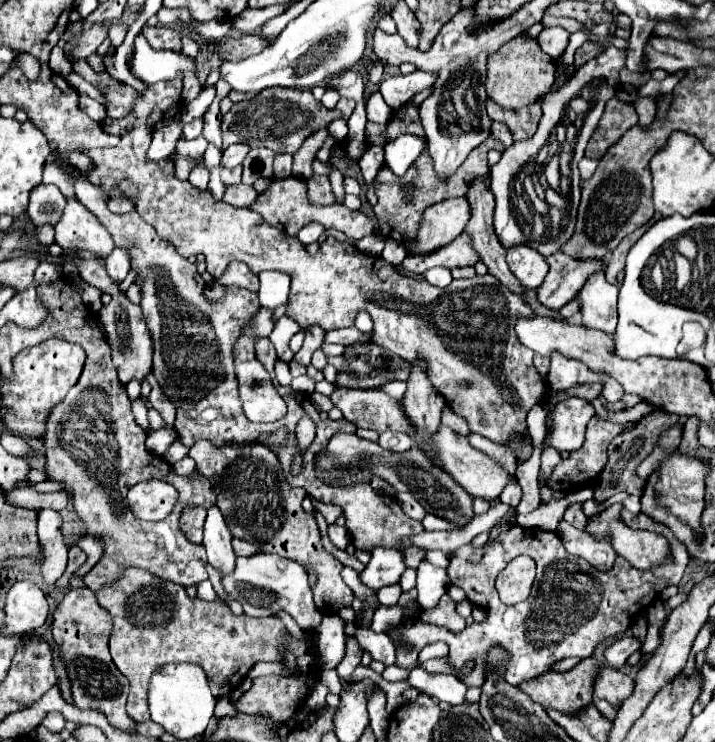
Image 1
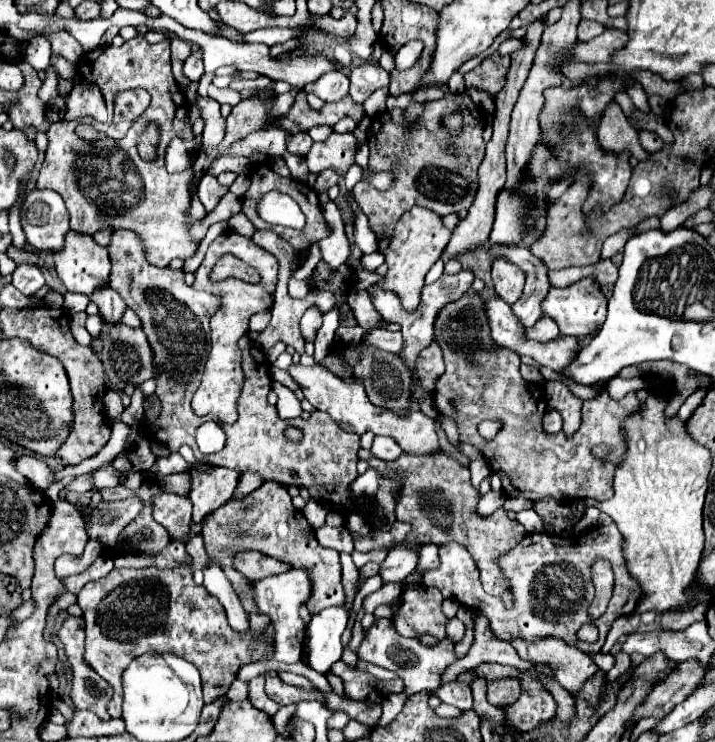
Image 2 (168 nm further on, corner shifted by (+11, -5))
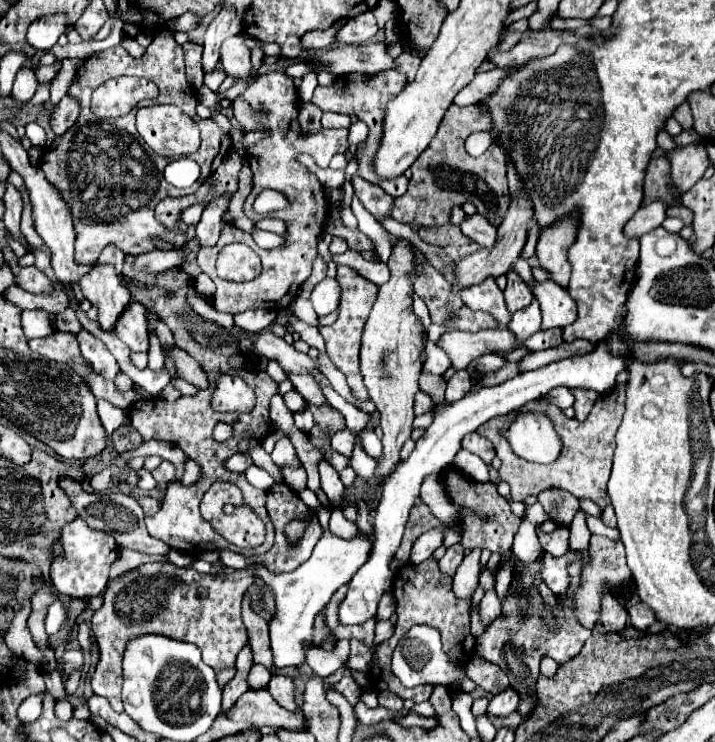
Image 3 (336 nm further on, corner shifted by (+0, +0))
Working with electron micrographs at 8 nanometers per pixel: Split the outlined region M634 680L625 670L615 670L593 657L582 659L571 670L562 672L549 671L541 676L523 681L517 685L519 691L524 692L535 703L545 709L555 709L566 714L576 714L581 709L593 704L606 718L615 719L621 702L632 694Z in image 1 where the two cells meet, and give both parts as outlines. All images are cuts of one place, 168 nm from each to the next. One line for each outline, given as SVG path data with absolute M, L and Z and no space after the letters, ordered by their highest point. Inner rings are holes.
M593 657L584 658L579 664L573 666L571 670L562 672L549 671L541 676L519 683L516 688L519 688L519 691L524 692L526 696L529 696L531 700L545 709L555 709L566 714L576 714L592 703L595 674L602 666L604 664Z
M604 664L596 671L593 683L592 704L606 718L615 719L621 702L632 694L634 680L625 670L615 670Z

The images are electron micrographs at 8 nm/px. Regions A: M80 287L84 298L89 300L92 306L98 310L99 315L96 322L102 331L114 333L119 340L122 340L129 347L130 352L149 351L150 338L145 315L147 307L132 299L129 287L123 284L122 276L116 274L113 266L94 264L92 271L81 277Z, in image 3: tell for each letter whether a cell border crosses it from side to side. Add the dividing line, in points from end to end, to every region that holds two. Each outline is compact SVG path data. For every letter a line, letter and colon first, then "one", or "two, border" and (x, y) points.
A: two, border (133, 300), (123, 309), (115, 321), (114, 332)

